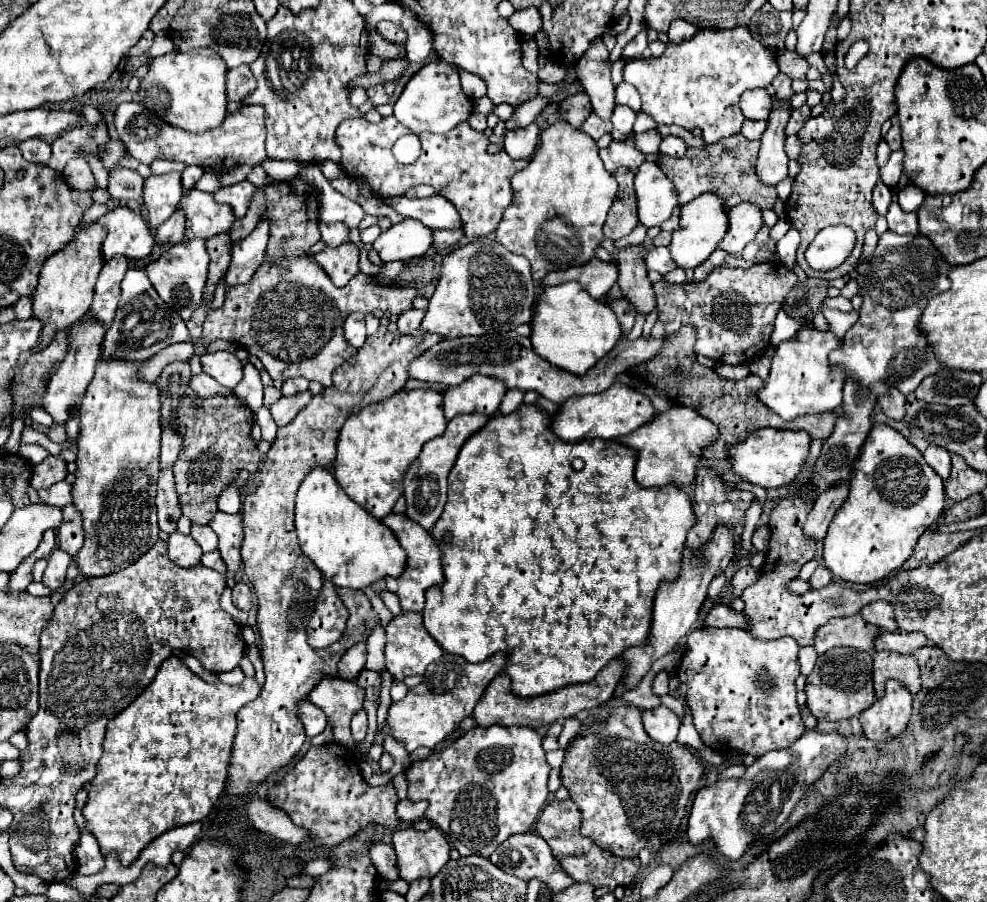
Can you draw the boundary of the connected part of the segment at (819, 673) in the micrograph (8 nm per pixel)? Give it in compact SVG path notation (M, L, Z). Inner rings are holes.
M836 648L828 654L820 654L812 674L806 678L806 706L818 720L846 720L858 716L876 698L872 688L872 654L862 650Z

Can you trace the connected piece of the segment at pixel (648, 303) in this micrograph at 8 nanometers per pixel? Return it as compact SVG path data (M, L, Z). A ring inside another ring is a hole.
M626 246L616 254L616 262L620 268L618 286L640 314L648 314L656 306L652 282L646 276L644 256L644 246Z

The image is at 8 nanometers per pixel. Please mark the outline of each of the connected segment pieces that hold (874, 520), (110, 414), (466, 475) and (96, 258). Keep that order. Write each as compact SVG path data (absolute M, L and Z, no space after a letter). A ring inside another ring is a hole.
M886 424L872 426L860 456L854 462L850 478L850 494L836 512L836 518L830 522L828 534L824 538L824 564L840 580L852 584L874 584L882 582L894 570L898 570L912 554L918 538L930 528L936 526L944 510L944 484L942 480L950 478L950 454L940 446L928 446L924 456L894 428Z
M100 358L96 374L78 406L80 434L76 440L78 448L78 470L72 486L74 506L84 518L86 540L74 562L86 576L104 576L128 568L140 560L158 540L156 526L156 474L160 472L160 388L156 382L144 382L138 378L138 362L120 362Z
M522 404L512 414L496 414L492 416L482 430L472 434L462 446L454 468L448 478L448 502L438 518L432 536L438 540L450 538L450 546L442 544L444 552L444 584L432 586L426 592L426 608L424 608L424 626L430 636L448 652L466 658L468 662L482 662L496 652L508 654L508 676L512 678L512 692L516 696L538 696L568 684L590 682L612 658L620 656L624 650L632 646L644 644L650 632L652 622L652 604L654 594L664 580L674 580L680 572L682 552L688 530L696 524L696 516L692 512L690 496L676 488L642 488L634 480L634 448L618 444L616 440L584 440L584 442L564 442L550 428L550 414L540 410L534 404ZM574 460L582 460L582 464L574 464Z
M92 222L80 228L80 232L60 248L56 254L50 254L40 270L38 288L34 292L34 316L44 322L44 332L40 336L40 344L36 350L48 346L58 328L66 328L78 322L92 306L94 300L94 284L104 266L104 258L100 258L100 242L104 242L104 226L100 222Z

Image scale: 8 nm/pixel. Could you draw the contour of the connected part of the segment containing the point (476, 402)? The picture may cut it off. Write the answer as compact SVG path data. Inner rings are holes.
M474 374L460 386L444 390L446 420L458 414L466 414L466 412L478 412L484 416L492 416L498 412L506 390L508 388L504 388L504 382L500 382L500 378L488 378L488 376Z

